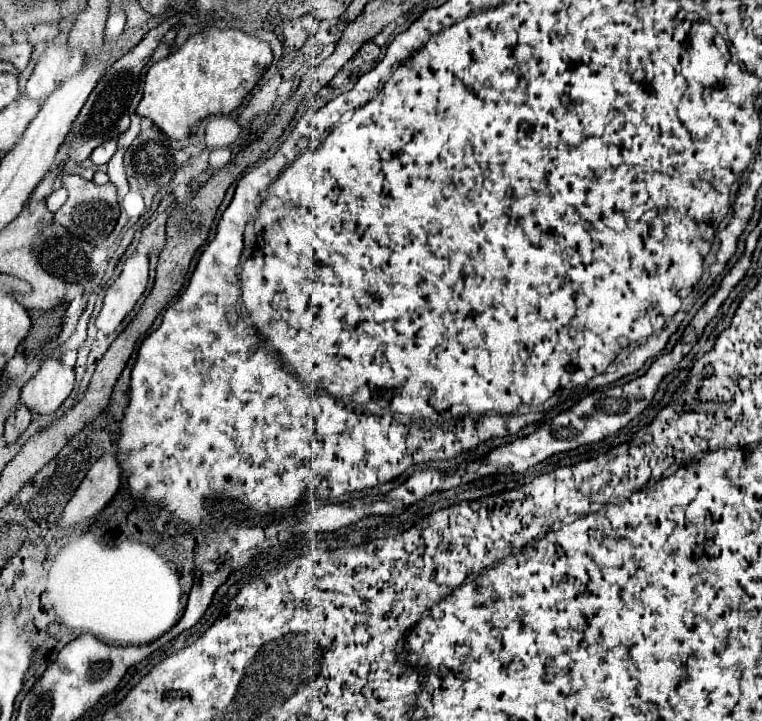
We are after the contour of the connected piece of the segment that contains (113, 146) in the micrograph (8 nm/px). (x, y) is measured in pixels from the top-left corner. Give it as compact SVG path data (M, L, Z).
M113 140L113 142L103 142L103 144L97 146L97 150L93 150L93 154L91 154L93 164L97 164L97 166L107 164L107 162L111 160L111 156L115 154L115 150L117 150L117 142L115 142L115 140Z

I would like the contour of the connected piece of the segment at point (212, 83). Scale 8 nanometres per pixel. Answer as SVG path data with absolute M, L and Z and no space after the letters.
M205 28L191 36L177 52L155 62L147 70L143 100L137 106L137 114L151 118L169 138L183 140L203 118L211 114L229 114L239 108L271 62L273 52L267 42L237 28Z

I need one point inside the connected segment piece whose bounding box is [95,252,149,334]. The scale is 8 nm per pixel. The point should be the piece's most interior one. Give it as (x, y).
(120, 299)

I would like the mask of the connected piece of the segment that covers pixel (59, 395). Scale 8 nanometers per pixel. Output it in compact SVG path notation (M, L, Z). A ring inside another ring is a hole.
M45 360L39 372L23 386L21 402L35 414L53 414L73 392L75 372L61 360Z

